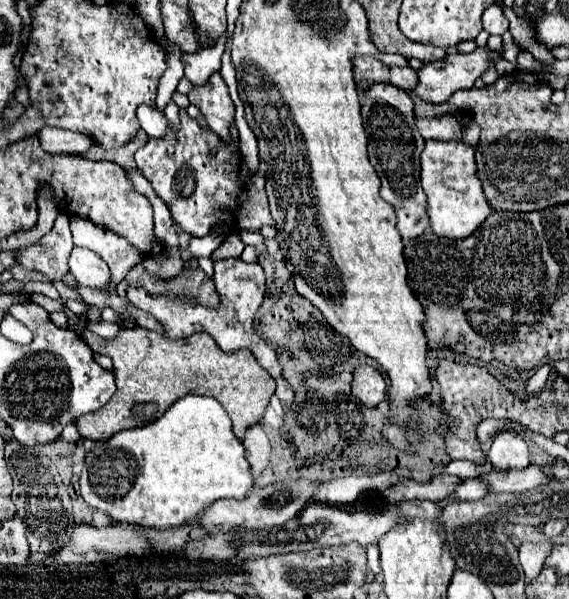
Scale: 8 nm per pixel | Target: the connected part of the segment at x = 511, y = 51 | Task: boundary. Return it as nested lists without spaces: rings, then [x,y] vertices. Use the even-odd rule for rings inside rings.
[[[507,30],[502,35],[502,41],[503,41],[503,55],[502,57],[509,62],[511,62],[515,69],[518,69],[517,65],[517,55],[519,52],[519,49],[515,46],[513,43],[513,38],[509,30]]]

